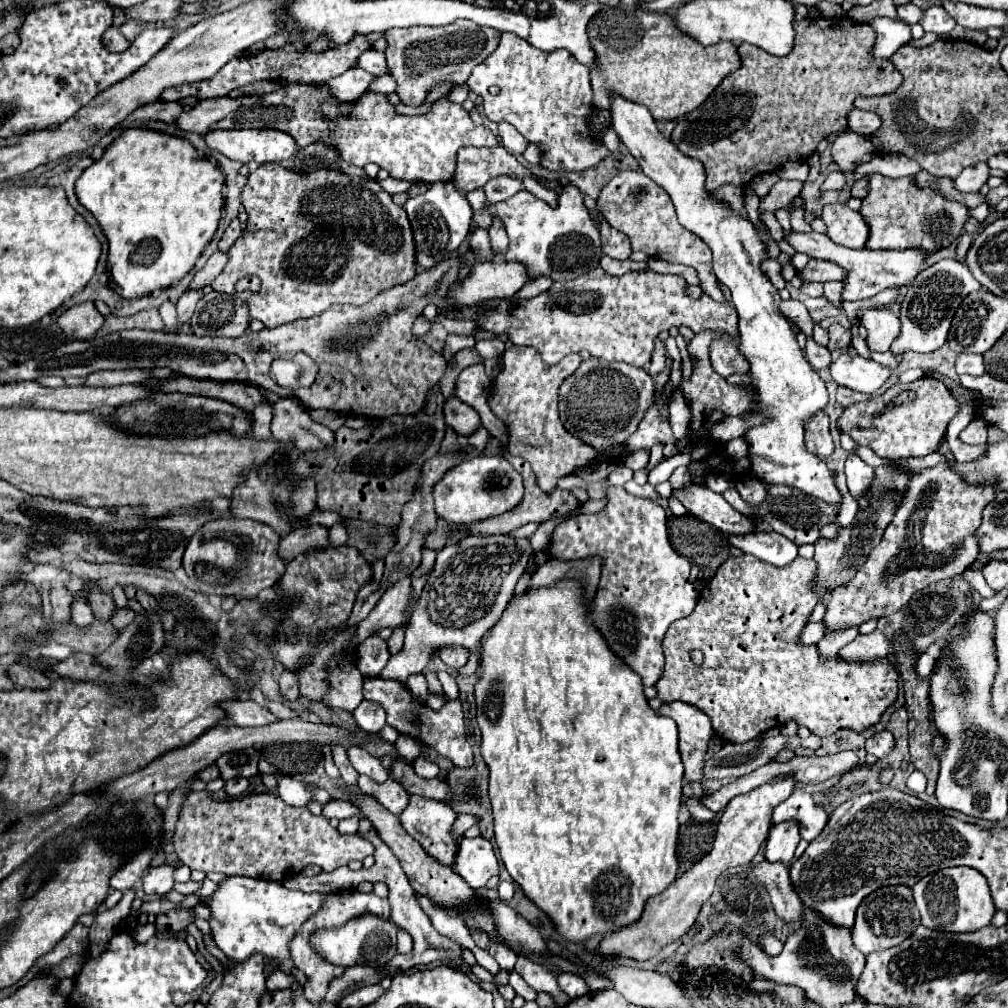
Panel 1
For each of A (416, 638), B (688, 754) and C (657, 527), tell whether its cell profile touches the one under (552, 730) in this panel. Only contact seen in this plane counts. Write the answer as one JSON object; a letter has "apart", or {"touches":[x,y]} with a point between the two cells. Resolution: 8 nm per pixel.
{"A":{"touches":[498,619]},"B":{"touches":[677,740]},"C":{"touches":[610,648]}}

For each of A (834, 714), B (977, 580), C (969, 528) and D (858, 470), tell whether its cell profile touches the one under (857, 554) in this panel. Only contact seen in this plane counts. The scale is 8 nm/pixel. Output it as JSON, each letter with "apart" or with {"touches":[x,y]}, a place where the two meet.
{"A":{"touches":[812,579]},"B":"apart","C":{"touches":[878,541]},"D":{"touches":[871,482]}}

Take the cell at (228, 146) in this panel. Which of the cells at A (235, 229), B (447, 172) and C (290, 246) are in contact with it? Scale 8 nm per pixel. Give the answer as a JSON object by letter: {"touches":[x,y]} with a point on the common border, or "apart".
{"A":"apart","B":{"touches":[255,128]},"C":{"touches":[268,164]}}

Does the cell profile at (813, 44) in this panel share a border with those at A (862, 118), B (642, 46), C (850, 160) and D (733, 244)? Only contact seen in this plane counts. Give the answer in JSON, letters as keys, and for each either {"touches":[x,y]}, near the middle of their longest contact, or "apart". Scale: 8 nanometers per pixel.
{"A":{"touches":[846,117]},"B":{"touches":[717,86]},"C":{"touches":[842,131]},"D":{"touches":[694,158]}}

